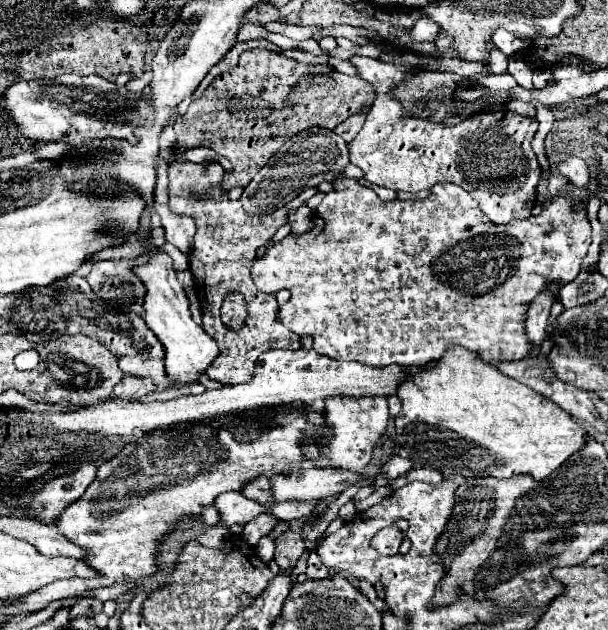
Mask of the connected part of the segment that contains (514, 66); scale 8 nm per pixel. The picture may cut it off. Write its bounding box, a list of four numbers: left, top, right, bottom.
[508,57,535,90]

